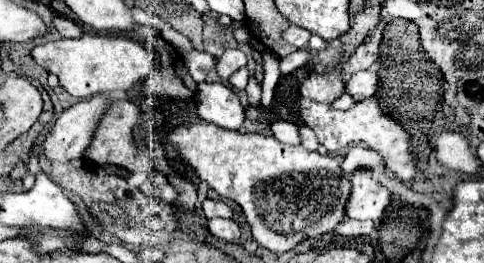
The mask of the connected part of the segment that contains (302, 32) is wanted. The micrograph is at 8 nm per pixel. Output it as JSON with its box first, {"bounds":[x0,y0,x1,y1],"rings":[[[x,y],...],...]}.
{"bounds":[283,26,311,48],"rings":[[[289,26],[285,32],[283,32],[283,40],[297,46],[297,48],[305,48],[307,42],[311,38],[311,32],[305,30],[305,28],[299,28],[299,26]]]}

